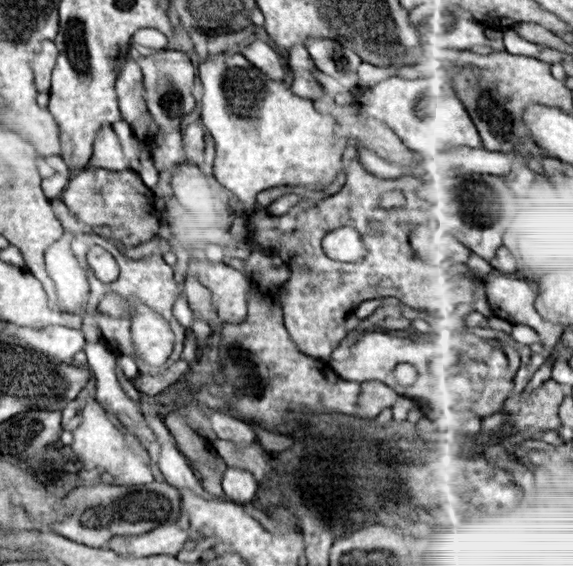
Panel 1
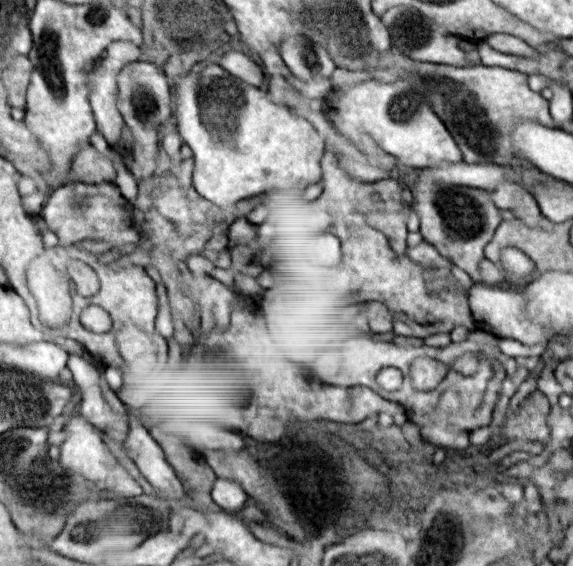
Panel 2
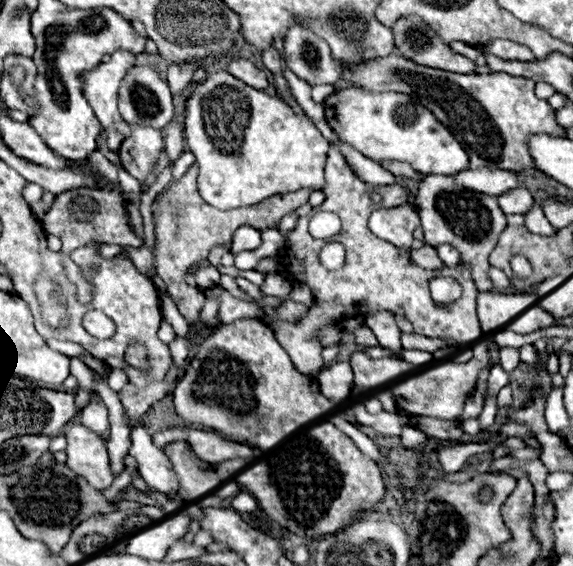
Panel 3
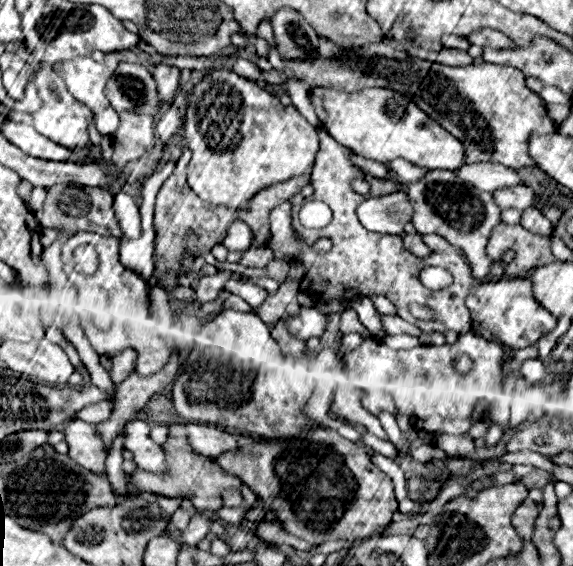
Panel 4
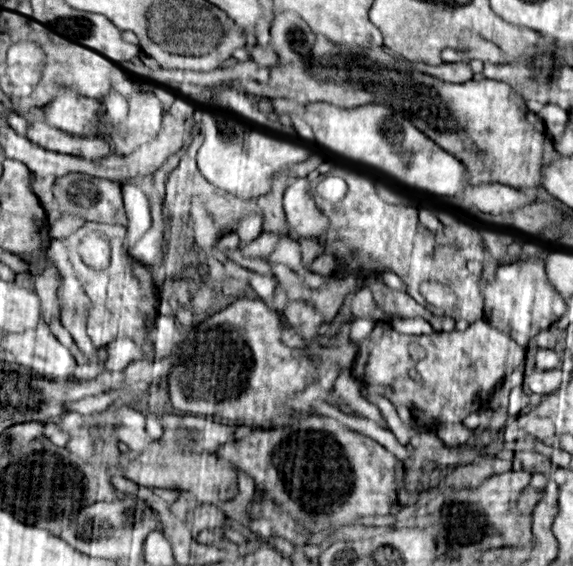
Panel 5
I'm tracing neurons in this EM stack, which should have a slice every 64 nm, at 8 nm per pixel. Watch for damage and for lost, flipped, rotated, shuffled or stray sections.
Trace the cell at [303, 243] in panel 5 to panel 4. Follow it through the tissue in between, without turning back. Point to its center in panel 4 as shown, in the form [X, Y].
[285, 303]

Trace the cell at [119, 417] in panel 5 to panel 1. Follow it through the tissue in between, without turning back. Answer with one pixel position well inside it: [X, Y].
[275, 555]

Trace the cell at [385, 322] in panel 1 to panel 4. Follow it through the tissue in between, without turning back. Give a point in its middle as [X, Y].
[370, 318]

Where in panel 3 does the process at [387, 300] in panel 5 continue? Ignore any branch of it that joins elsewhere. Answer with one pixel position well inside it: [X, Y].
[409, 342]

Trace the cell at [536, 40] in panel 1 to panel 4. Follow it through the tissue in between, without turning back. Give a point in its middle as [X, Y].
[487, 37]

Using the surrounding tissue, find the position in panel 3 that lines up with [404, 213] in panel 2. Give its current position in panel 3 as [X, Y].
[408, 219]

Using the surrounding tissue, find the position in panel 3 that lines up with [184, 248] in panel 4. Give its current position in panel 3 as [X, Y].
[192, 254]

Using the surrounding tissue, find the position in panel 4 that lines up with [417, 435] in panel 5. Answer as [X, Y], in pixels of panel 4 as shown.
[418, 446]

